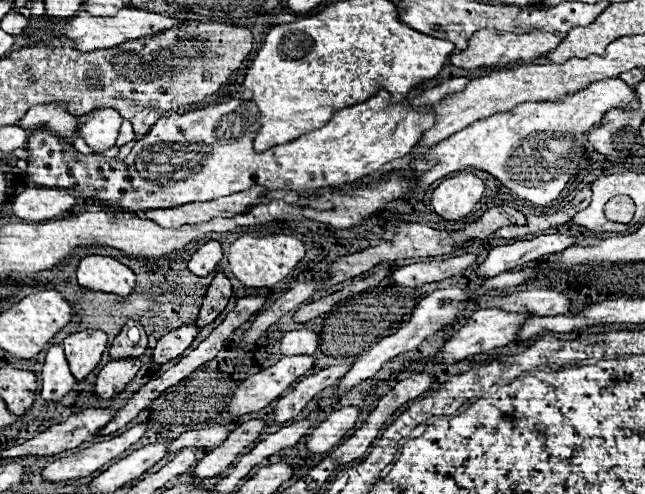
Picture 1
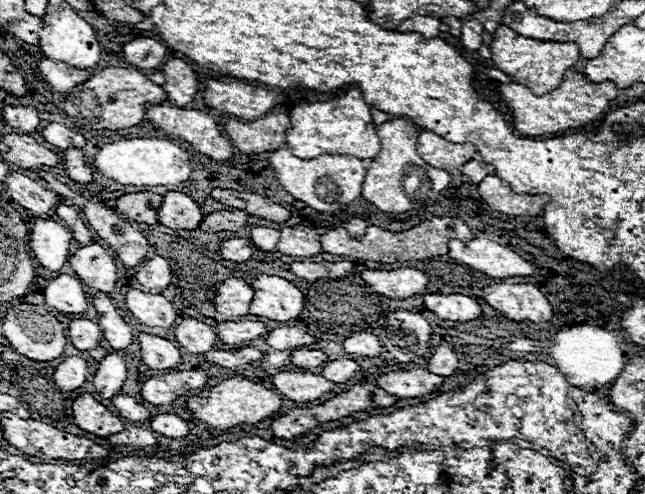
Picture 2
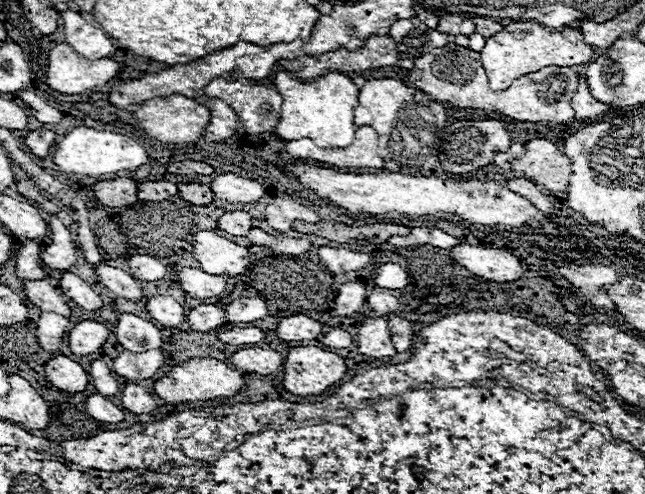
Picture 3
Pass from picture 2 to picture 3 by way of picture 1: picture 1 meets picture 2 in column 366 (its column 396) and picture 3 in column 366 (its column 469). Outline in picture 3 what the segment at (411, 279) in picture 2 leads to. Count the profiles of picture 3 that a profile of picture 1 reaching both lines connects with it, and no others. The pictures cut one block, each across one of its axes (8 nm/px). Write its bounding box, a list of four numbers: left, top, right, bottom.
[318,246,372,274]

